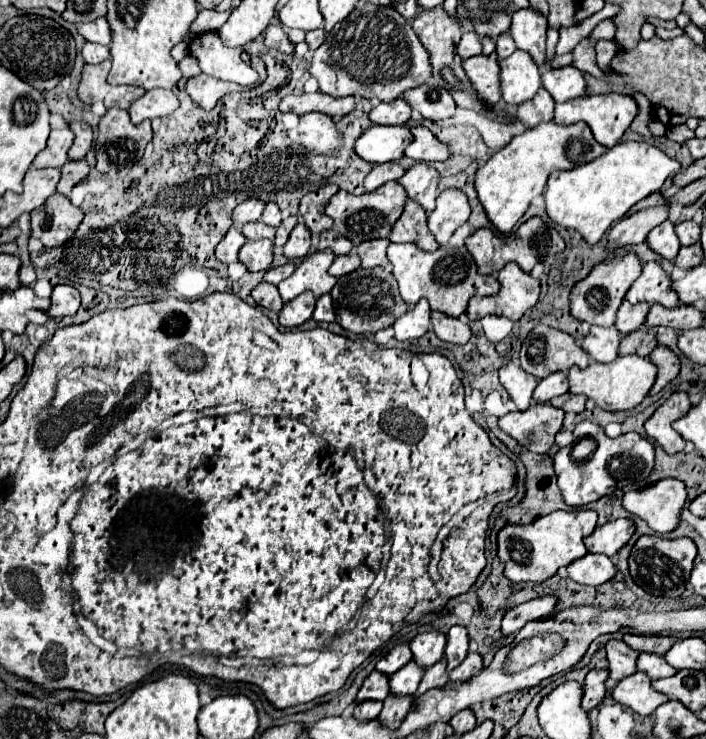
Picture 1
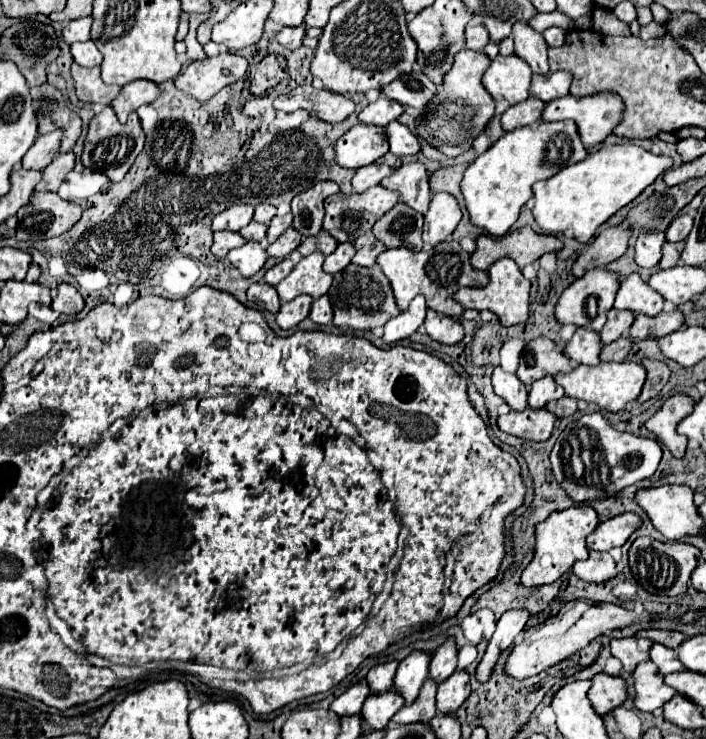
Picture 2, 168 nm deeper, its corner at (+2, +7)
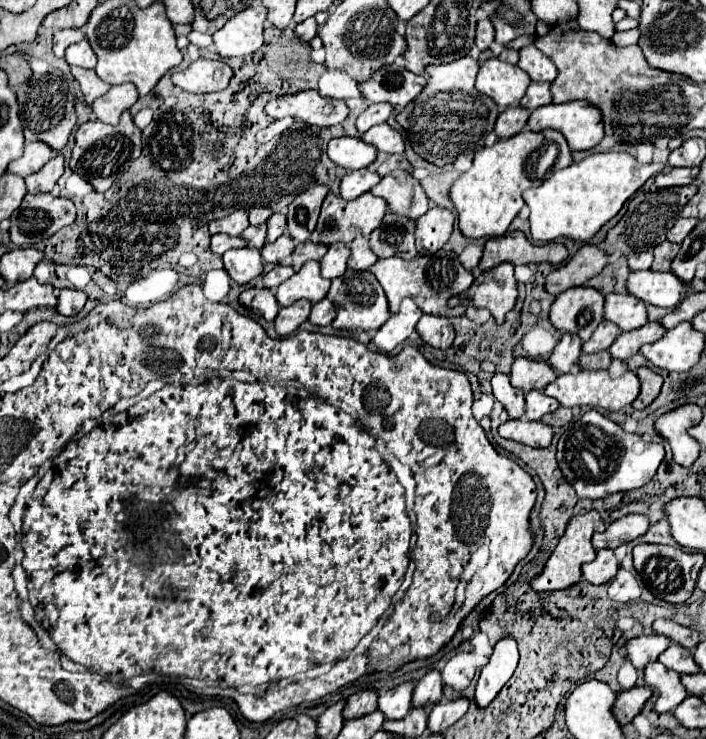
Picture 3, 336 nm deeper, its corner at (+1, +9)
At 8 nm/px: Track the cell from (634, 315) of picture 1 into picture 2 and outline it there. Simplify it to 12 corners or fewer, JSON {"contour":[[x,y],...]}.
{"contour":[[610,309],[600,331],[602,343],[626,335],[634,321],[632,311]]}

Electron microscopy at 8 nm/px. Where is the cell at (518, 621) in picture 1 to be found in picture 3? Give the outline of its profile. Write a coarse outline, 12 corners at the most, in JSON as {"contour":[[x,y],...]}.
{"contour":[[503,637],[479,673],[477,707],[497,697],[515,673],[515,639]]}

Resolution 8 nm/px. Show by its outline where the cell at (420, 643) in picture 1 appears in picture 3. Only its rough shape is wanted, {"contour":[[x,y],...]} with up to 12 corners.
{"contour":[[413,683],[381,693],[377,711],[403,719],[411,709]]}

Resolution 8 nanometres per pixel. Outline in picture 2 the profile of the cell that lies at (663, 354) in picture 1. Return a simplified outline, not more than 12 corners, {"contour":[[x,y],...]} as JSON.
{"contour":[[642,359],[646,383],[640,403],[652,399],[670,379],[664,361]]}

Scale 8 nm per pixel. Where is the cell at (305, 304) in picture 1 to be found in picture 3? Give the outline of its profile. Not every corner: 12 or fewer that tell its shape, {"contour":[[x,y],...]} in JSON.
{"contour":[[299,299],[281,307],[275,317],[275,331],[287,337],[307,321],[311,303]]}

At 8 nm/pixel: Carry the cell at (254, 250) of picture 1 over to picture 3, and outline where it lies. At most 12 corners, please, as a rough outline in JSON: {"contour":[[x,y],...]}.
{"contour":[[229,249],[223,253],[227,275],[247,285],[263,273],[259,249]]}

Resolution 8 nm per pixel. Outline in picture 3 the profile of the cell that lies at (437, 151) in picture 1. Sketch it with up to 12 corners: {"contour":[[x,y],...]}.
{"contour":[[387,123],[371,127],[361,141],[383,153],[403,153],[403,137]]}

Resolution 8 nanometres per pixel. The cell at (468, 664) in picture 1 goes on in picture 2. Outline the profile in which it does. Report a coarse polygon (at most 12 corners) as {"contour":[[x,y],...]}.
{"contour":[[456,669],[438,685],[436,707],[456,713],[470,693],[470,673]]}

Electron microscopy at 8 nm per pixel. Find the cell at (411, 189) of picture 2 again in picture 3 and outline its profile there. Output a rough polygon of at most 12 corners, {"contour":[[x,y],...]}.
{"contour":[[391,171],[369,193],[387,211],[417,219],[429,199],[409,171]]}

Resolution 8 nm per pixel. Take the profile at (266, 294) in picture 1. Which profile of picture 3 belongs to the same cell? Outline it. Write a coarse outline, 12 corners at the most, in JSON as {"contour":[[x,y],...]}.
{"contour":[[265,287],[245,289],[239,303],[273,321],[279,311],[275,295]]}

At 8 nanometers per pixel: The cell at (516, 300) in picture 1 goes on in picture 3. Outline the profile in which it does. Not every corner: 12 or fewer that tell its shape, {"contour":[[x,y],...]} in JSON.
{"contour":[[513,265],[481,273],[451,297],[485,307],[501,325],[517,299]]}

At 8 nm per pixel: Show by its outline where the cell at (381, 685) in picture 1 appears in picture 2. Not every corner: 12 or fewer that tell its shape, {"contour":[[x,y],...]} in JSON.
{"contour":[[366,679],[332,701],[338,715],[360,713],[370,695]]}

